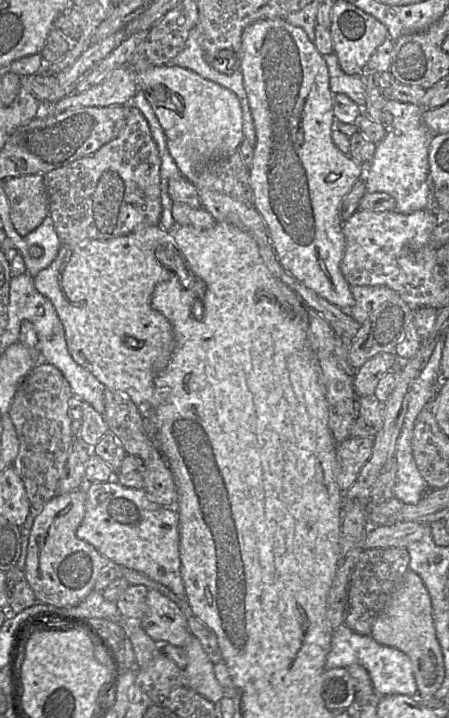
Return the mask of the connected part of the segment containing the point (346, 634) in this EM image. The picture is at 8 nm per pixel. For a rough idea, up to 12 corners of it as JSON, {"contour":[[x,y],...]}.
{"contour":[[336,628],[326,670],[363,666],[375,692],[418,697],[410,658]]}

